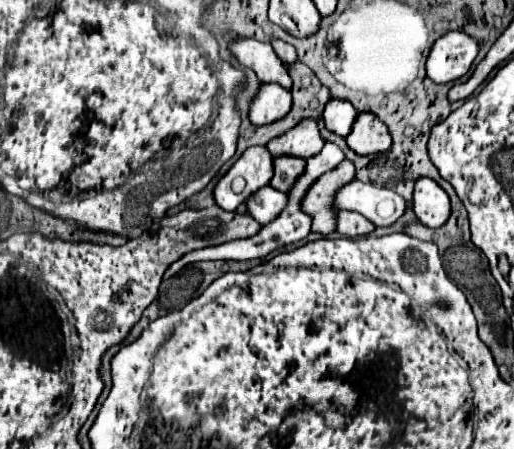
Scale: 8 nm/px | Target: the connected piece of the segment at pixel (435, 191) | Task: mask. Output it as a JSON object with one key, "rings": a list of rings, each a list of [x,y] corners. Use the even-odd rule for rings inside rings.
{"rings":[[[419,178],[413,194],[413,210],[425,226],[439,228],[451,214],[451,202],[447,192],[437,182],[431,178]]]}

